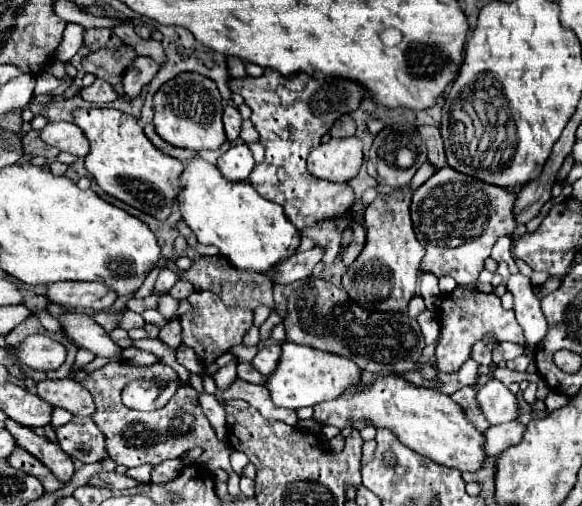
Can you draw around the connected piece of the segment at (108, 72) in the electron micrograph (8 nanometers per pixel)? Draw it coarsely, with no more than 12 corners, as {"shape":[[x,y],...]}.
{"shape":[[131,46],[97,50],[83,60],[85,72],[127,98],[121,76],[133,64]]}

